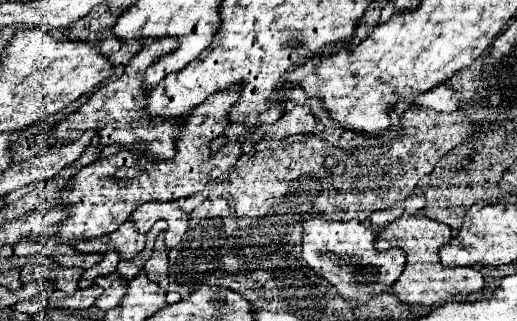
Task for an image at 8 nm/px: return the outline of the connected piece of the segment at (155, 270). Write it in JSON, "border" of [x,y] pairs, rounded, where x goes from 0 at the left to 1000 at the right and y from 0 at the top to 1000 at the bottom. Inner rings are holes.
{"border":[[[311,723],[302,748],[290,810],[279,822],[279,847],[286,854],[286,866],[294,879],[306,879],[325,854],[325,779],[321,779],[317,741],[319,729]]]}

